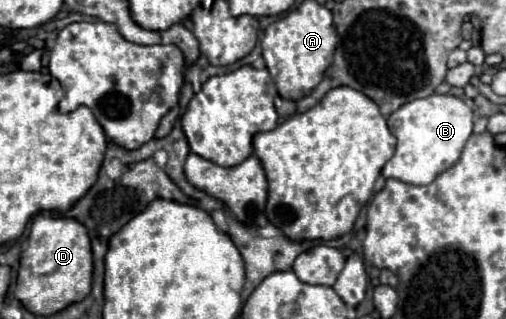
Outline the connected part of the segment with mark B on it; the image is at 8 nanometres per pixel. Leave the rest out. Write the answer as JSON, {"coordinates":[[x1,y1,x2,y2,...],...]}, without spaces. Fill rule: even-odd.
{"coordinates":[[450,93,430,95,404,103,388,117,388,127,396,135,398,145,394,157,384,165,382,175,386,179,394,177,412,185,432,183,436,175,440,175,460,159,460,153,468,137,472,135,472,121,474,111,470,109,470,105]]}

